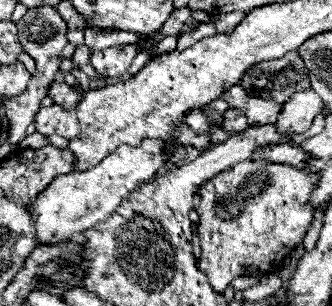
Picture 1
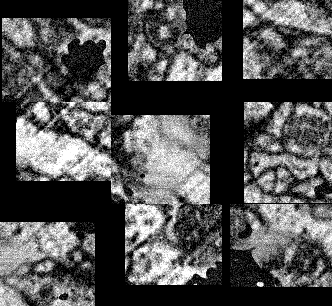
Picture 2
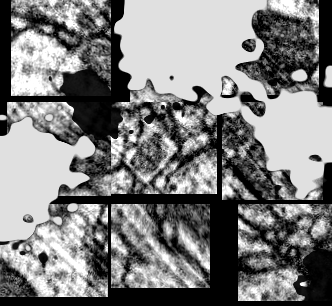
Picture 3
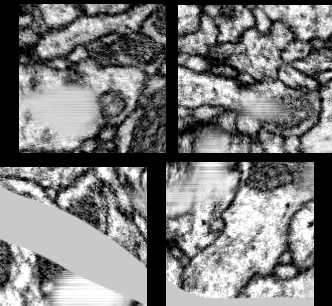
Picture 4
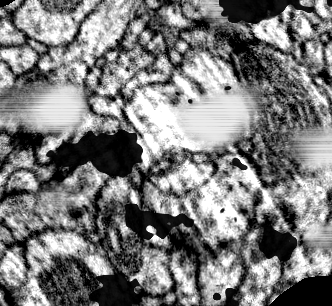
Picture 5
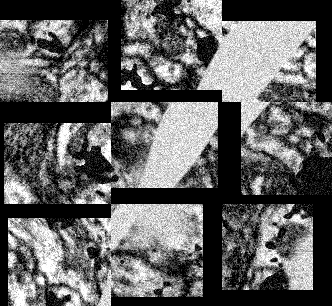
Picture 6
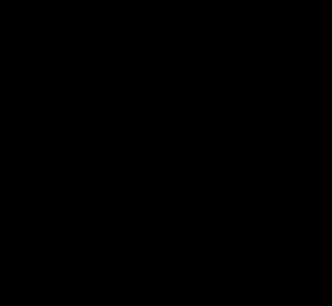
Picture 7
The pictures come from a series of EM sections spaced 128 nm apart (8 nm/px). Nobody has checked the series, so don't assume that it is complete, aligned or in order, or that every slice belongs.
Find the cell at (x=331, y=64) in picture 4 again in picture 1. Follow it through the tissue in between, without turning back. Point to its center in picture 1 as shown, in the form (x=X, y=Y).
(x=113, y=62)

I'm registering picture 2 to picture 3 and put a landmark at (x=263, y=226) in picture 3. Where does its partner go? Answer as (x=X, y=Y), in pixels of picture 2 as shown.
(x=92, y=156)

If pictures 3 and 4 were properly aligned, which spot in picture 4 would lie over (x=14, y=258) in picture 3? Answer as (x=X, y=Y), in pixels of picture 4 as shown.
(x=313, y=141)

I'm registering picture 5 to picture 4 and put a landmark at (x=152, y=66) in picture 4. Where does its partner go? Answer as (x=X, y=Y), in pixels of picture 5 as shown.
(x=254, y=54)

